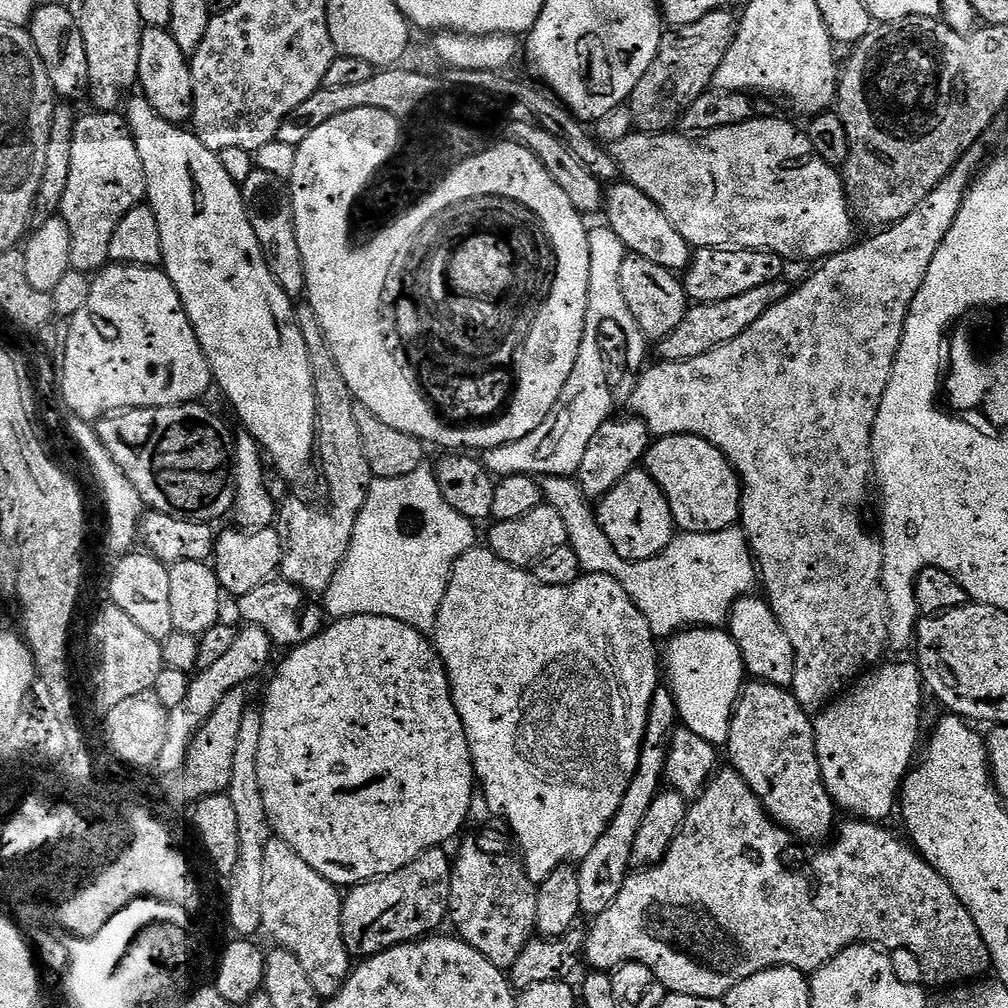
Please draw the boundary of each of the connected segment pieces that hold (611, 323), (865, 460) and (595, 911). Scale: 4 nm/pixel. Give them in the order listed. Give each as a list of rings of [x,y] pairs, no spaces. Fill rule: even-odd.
[[[607,226],[588,229],[590,242],[590,294],[586,298],[586,314],[584,315],[584,333],[582,346],[578,350],[578,362],[574,362],[574,370],[570,370],[570,378],[566,378],[566,386],[562,386],[562,394],[558,402],[554,402],[554,410],[534,430],[534,434],[526,434],[526,438],[518,438],[516,444],[507,444],[487,449],[483,453],[482,463],[493,477],[503,478],[514,474],[526,474],[543,478],[545,476],[575,477],[582,466],[582,458],[586,458],[586,450],[590,446],[590,438],[598,434],[598,426],[602,426],[613,415],[612,412],[612,380],[608,377],[608,360],[604,357],[604,339],[608,335],[621,336],[624,339],[624,356],[632,364],[643,365],[644,344],[646,337],[634,322],[634,314],[630,314],[626,306],[626,298],[622,295],[622,262],[630,255],[628,247]]]
[[[989,130],[938,182],[938,186],[906,218],[896,224],[889,224],[877,236],[869,240],[853,243],[842,252],[835,252],[819,265],[813,276],[808,276],[800,285],[793,287],[786,298],[776,305],[770,306],[756,322],[746,331],[739,334],[733,341],[718,346],[697,357],[684,361],[657,362],[653,368],[645,367],[636,389],[632,392],[631,411],[644,420],[652,431],[653,437],[661,436],[697,436],[715,444],[736,467],[740,475],[742,491],[740,493],[739,523],[748,538],[756,561],[759,579],[766,593],[766,599],[772,605],[774,614],[779,618],[780,625],[790,634],[790,640],[796,654],[796,673],[790,689],[796,701],[809,714],[819,713],[828,707],[837,696],[841,695],[857,679],[879,665],[885,659],[884,647],[889,647],[888,638],[888,599],[884,589],[884,542],[875,531],[864,525],[864,507],[868,504],[868,491],[874,488],[874,463],[872,456],[872,435],[874,420],[878,418],[878,406],[882,406],[882,394],[886,394],[886,386],[890,382],[890,374],[894,370],[894,362],[898,354],[898,346],[902,342],[904,323],[908,317],[910,306],[922,290],[922,282],[926,282],[926,270],[930,270],[930,262],[934,262],[934,254],[938,254],[938,246],[942,246],[942,238],[950,234],[950,226],[954,226],[954,218],[958,218],[958,210],[962,210],[962,202],[968,195],[982,165],[989,159],[988,144],[996,140],[995,131]]]
[[[661,686],[656,689],[650,704],[644,749],[640,751],[638,770],[630,782],[630,790],[626,790],[626,798],[622,798],[622,806],[618,806],[618,814],[614,814],[610,826],[606,826],[606,834],[598,838],[594,850],[590,850],[590,854],[586,854],[586,858],[578,864],[580,874],[578,883],[580,883],[580,900],[582,901],[580,910],[585,917],[595,918],[598,914],[602,914],[602,910],[606,910],[606,906],[610,906],[610,902],[618,898],[618,890],[622,890],[626,882],[629,871],[633,867],[632,855],[634,842],[638,839],[638,830],[642,827],[642,822],[650,811],[650,805],[654,803],[654,798],[665,783],[668,742],[672,739],[672,733],[677,727],[676,700],[667,687]]]

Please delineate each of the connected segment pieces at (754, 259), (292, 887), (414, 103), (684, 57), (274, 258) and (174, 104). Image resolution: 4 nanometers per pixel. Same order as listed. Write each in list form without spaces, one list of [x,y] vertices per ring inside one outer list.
[[[697,248],[683,273],[682,283],[689,301],[697,304],[721,302],[722,299],[749,293],[766,283],[779,281],[784,276],[784,268],[786,262],[781,256],[765,252],[763,248]]]
[[[274,838],[264,848],[262,862],[262,918],[263,931],[276,939],[310,974],[314,990],[322,998],[331,998],[340,991],[354,967],[342,934],[342,892],[331,884],[314,866],[306,866],[302,858],[285,840]]]
[[[393,66],[381,68],[376,71],[374,78],[369,78],[366,82],[361,82],[359,86],[345,86],[343,90],[330,90],[329,88],[319,88],[298,110],[294,110],[280,124],[280,129],[275,140],[286,142],[286,146],[298,147],[302,142],[306,142],[306,137],[313,130],[318,130],[318,126],[323,126],[325,122],[330,122],[330,118],[338,118],[338,114],[346,114],[350,110],[382,110],[390,114],[419,113],[436,92],[436,80],[432,76],[427,76],[424,72],[415,72],[412,68],[405,66]]]
[[[716,8],[706,14],[706,18],[690,22],[690,26],[665,31],[660,39],[658,54],[654,62],[650,62],[650,70],[638,78],[638,86],[634,86],[632,95],[626,101],[632,111],[635,131],[664,134],[679,125],[686,106],[712,88],[714,74],[718,66],[722,66],[722,58],[726,58],[726,50],[730,50],[736,37],[737,23],[735,11]]]
[[[257,168],[254,174],[250,174],[250,178],[246,178],[240,193],[248,211],[250,226],[254,226],[254,234],[258,234],[258,242],[262,246],[262,254],[270,274],[287,296],[303,297],[306,292],[306,270],[302,266],[302,250],[298,250],[298,234],[294,226],[289,185],[282,178],[266,174],[266,170]]]
[[[145,27],[138,54],[139,91],[154,106],[162,119],[171,124],[187,125],[194,110],[194,82],[189,53],[178,47],[167,28]]]

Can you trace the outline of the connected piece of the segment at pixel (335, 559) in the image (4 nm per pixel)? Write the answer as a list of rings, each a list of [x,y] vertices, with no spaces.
[[[300,303],[295,305],[294,319],[300,326],[306,348],[312,348],[308,357],[316,395],[318,468],[320,464],[324,480],[328,483],[328,508],[315,508],[292,496],[285,504],[283,501],[279,505],[274,527],[282,542],[279,575],[297,588],[304,589],[305,593],[324,594],[334,582],[334,576],[350,550],[354,526],[362,514],[362,506],[366,506],[374,477],[362,442],[362,430],[358,430],[358,422],[354,418],[356,398],[350,386],[346,386],[346,378],[342,378],[342,370],[338,370],[338,362],[334,362],[334,354],[324,352],[328,343],[311,304]]]

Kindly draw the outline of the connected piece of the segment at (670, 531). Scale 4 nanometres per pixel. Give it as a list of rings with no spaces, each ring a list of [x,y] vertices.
[[[634,470],[630,474],[626,474],[626,478],[622,478],[622,482],[618,482],[618,486],[611,488],[602,497],[598,504],[598,523],[606,534],[606,538],[610,538],[614,550],[627,560],[654,558],[662,550],[666,550],[666,546],[678,532],[668,498],[647,470]]]

